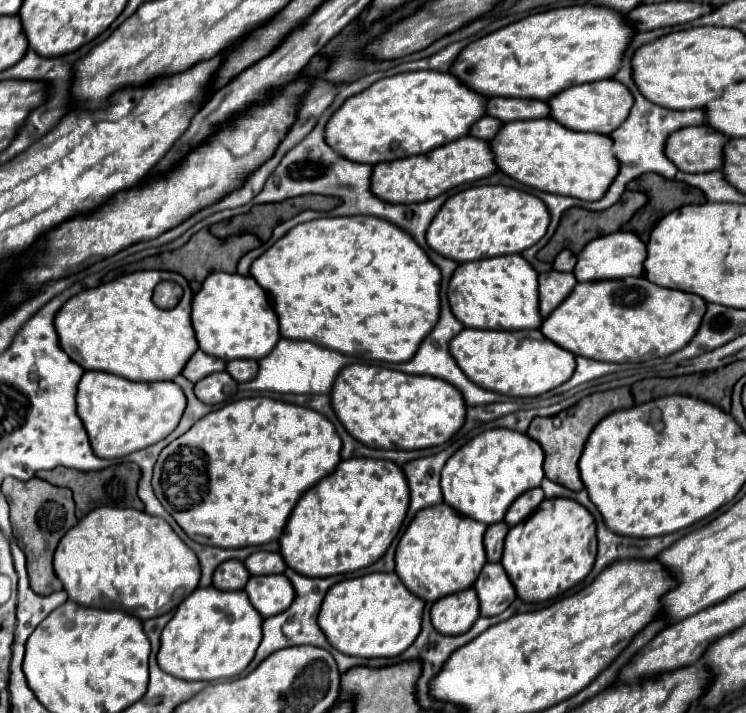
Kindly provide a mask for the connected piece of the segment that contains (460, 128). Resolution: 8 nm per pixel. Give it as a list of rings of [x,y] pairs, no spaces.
[[[421,70],[381,78],[367,90],[345,100],[325,128],[329,146],[341,156],[379,164],[415,154],[427,154],[447,142],[467,136],[471,126],[487,114],[487,96],[461,84],[449,72]]]

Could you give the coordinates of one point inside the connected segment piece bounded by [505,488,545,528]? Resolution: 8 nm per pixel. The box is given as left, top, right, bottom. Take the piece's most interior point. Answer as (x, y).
(524, 506)

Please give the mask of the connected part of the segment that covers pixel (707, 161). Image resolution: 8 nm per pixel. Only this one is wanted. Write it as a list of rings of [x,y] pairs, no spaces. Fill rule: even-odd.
[[[711,126],[673,132],[667,138],[667,158],[683,172],[713,172],[723,168],[723,148],[729,138]]]

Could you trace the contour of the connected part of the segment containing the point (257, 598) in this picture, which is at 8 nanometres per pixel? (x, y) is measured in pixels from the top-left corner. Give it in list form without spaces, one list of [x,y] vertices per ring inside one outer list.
[[[285,574],[251,576],[245,586],[245,592],[249,594],[253,608],[263,618],[269,618],[287,610],[295,598],[295,590]]]

